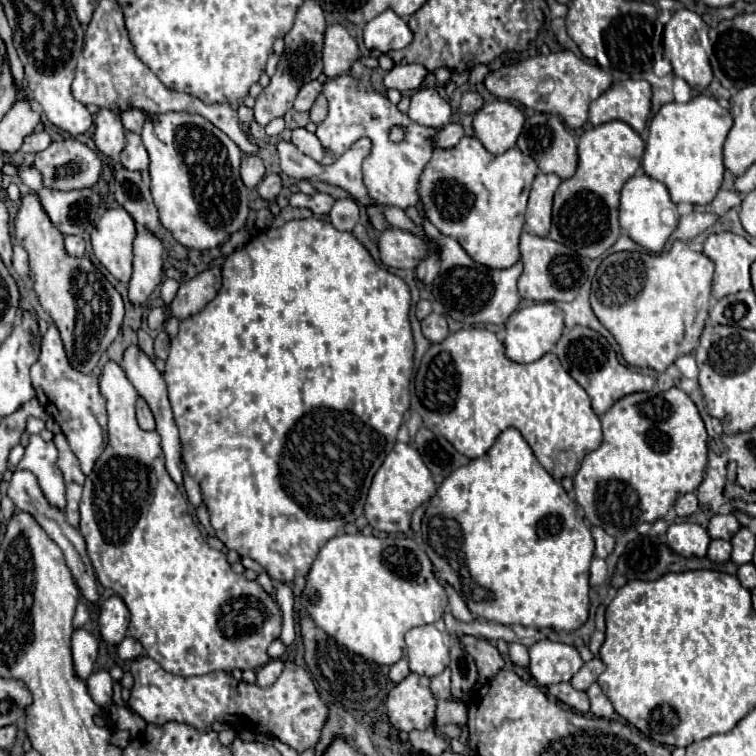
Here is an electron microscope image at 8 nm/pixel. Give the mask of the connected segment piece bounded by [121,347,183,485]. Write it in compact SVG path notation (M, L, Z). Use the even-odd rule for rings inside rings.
M129 347L125 351L125 357L121 361L121 367L123 371L127 373L127 379L131 381L131 385L135 387L135 391L147 401L149 409L153 411L153 417L155 417L155 423L157 423L157 433L161 435L161 447L163 447L163 453L165 453L165 465L167 465L167 471L169 475L173 477L173 481L177 485L183 483L183 477L181 477L181 469L179 469L179 457L181 457L181 443L179 443L179 435L177 435L177 427L175 427L175 421L173 421L173 415L171 415L171 405L169 405L169 399L167 399L167 387L163 383L163 375L157 371L157 367L153 365L151 359L145 357L145 353L139 349L139 347Z

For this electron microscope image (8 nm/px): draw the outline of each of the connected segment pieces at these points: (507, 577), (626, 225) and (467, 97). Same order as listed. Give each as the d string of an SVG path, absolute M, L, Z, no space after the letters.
M517 429L503 431L497 437L495 445L483 457L473 459L467 465L459 467L459 471L453 471L439 485L437 493L433 495L433 499L427 505L427 511L425 511L425 517L421 523L421 531L423 531L423 549L427 551L429 559L433 561L437 577L445 579L461 595L461 599L467 603L467 607L473 615L485 617L487 621L495 621L501 625L523 625L523 627L533 627L533 629L549 627L555 631L575 631L587 621L587 615L589 615L589 565L591 565L593 549L595 549L591 531L585 525L583 517L577 513L575 501L571 501L569 495L565 493L565 489L541 467L541 463L533 455L531 447L527 445L527 441L523 439L523 435Z
M641 175L641 177L631 177L623 191L621 191L621 207L619 207L619 223L621 229L641 247L659 253L663 251L669 235L677 229L679 225L679 213L677 213L677 205L671 201L669 189L657 181L651 179L649 175Z
M475 91L463 93L463 99L461 99L461 111L463 113L477 113L481 107L483 107L483 99Z

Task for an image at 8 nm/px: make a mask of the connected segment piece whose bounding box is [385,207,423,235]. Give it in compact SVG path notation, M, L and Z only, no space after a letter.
M389 207L385 211L385 217L387 221L391 223L391 227L397 227L397 229L407 229L407 231L413 231L417 235L423 235L423 229L421 227L415 227L415 223L405 215L405 211L397 209L397 207Z

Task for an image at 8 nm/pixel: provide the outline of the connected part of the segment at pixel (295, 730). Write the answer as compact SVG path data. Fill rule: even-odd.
M139 655L131 663L131 675L135 683L131 689L129 707L133 713L153 725L175 721L187 723L199 733L207 733L215 721L241 729L247 725L247 719L251 719L257 731L273 733L279 741L301 753L315 745L319 729L327 719L327 705L319 697L311 677L303 667L297 667L291 661L285 661L285 669L279 679L265 689L237 681L227 671L211 671L201 677L177 677L167 673L147 655Z

